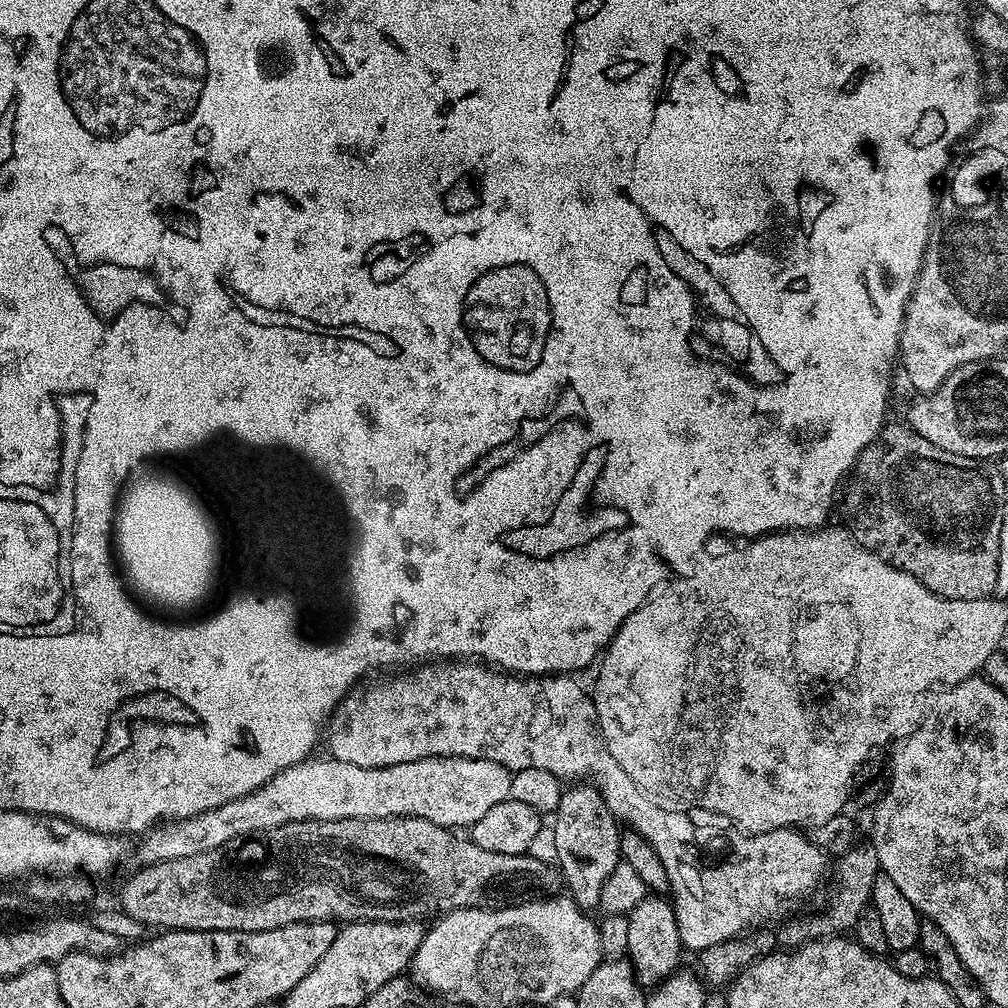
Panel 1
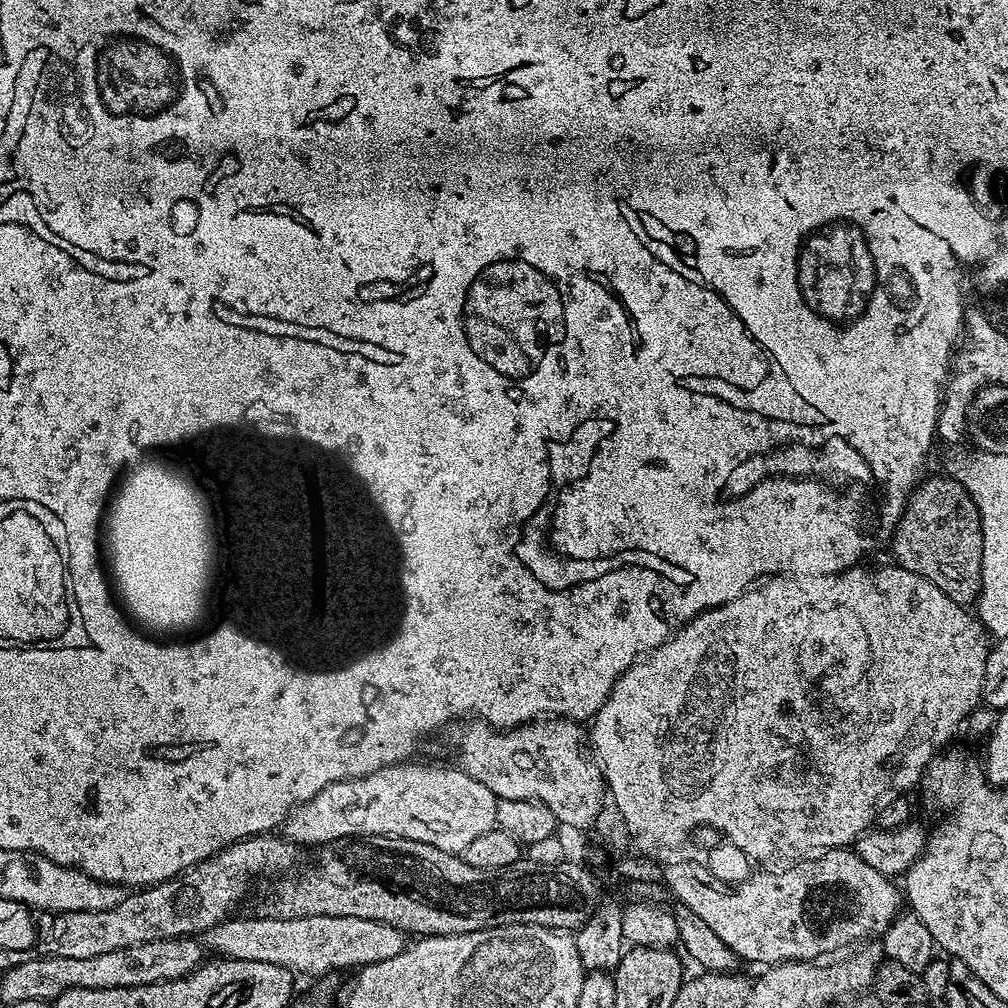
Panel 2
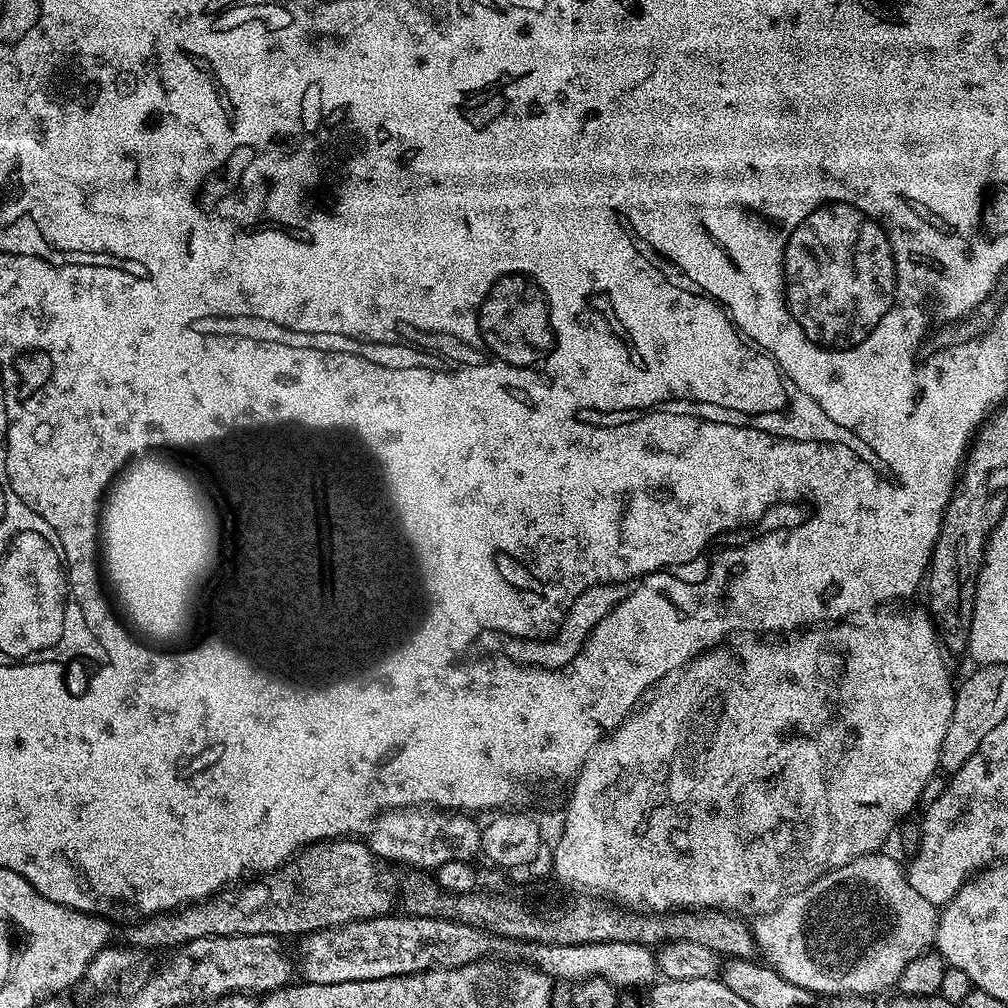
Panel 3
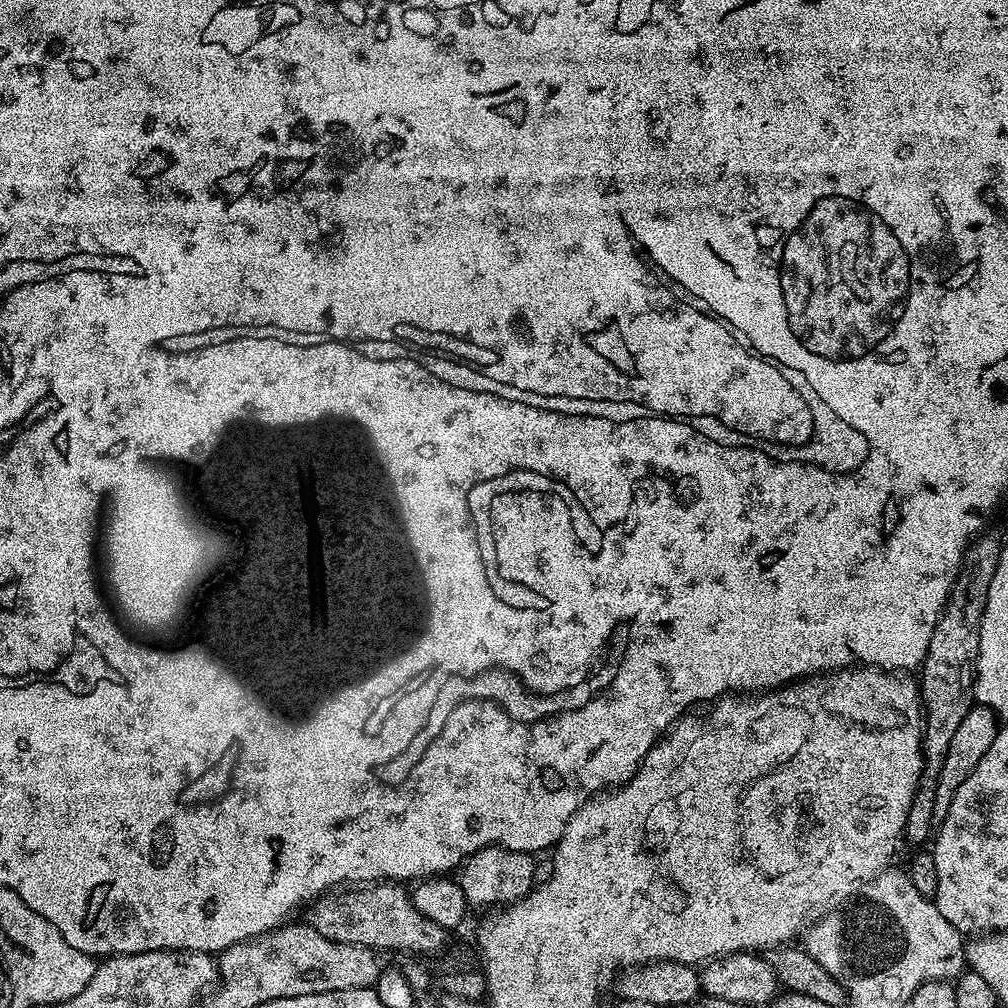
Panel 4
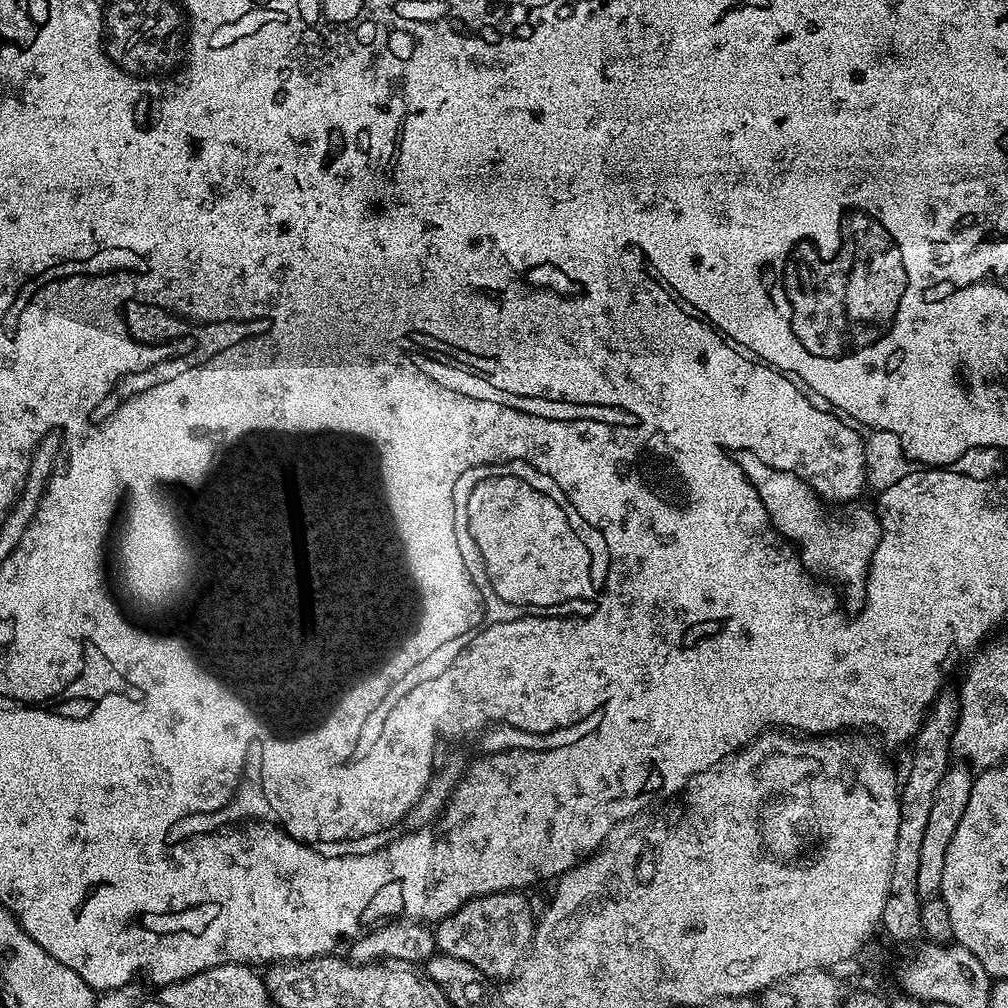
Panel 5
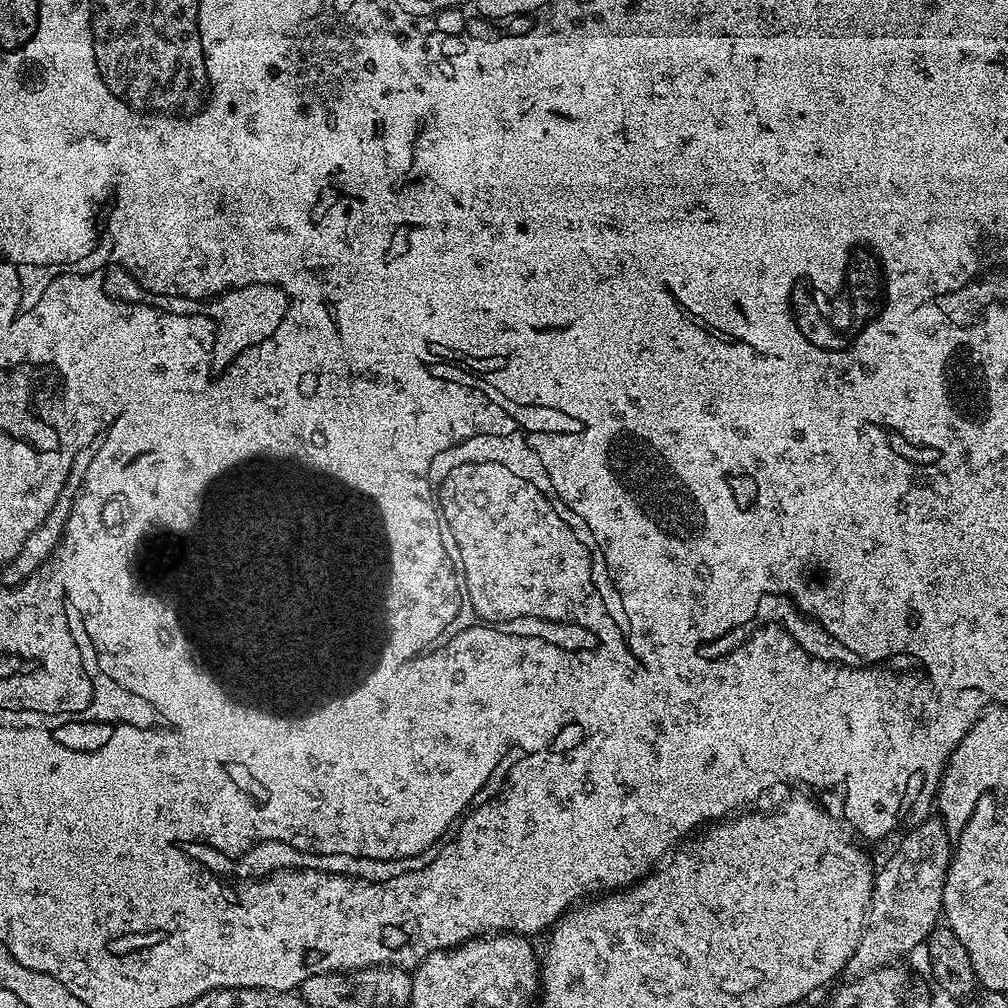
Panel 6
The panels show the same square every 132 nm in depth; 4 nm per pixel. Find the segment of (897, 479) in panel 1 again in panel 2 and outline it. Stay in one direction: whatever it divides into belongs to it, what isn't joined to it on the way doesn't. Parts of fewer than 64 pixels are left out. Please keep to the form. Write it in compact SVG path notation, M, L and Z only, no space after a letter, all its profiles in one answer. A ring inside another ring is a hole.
M947 474L921 479L908 497L892 536L897 565L938 586L956 604L971 605L980 595L982 534L980 515L972 495Z

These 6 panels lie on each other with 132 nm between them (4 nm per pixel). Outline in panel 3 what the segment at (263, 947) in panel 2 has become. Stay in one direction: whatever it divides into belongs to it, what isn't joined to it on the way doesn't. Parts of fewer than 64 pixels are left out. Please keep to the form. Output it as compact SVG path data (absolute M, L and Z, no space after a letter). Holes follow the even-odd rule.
M389 914L310 932L299 941L303 981L316 985L340 982L377 981L378 978L409 976L431 968L461 968L489 954L503 954L512 962L529 963L553 980L579 982L600 976L617 988L651 985L658 976L655 951L647 944L614 942L606 944L505 943L499 936L462 922L407 914Z

